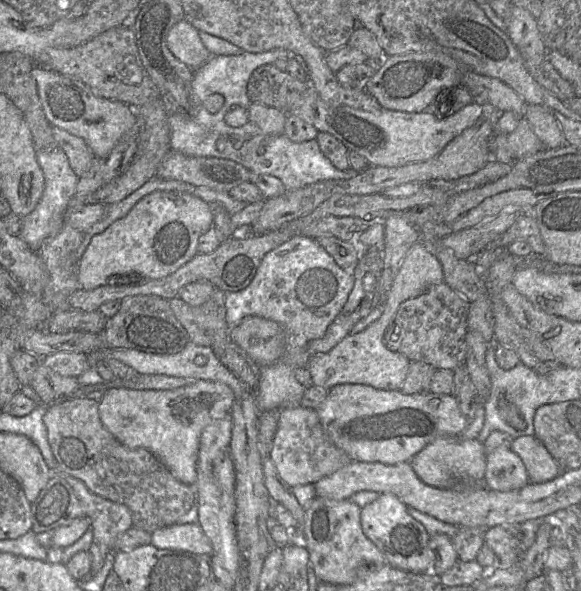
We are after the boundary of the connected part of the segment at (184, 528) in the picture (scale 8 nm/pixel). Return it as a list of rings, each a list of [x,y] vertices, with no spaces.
[[[175,523],[151,534],[151,544],[159,549],[187,551],[207,557],[213,552],[211,541],[198,523]]]

